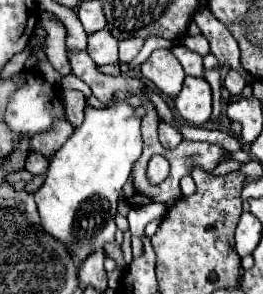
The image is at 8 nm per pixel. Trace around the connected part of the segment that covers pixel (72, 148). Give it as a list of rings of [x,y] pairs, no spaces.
[[[127,101],[105,109],[85,105],[83,123],[55,153],[47,179],[35,193],[43,227],[71,249],[77,265],[95,249],[115,241],[117,199],[143,147],[139,125],[141,119],[135,117],[135,109]]]

